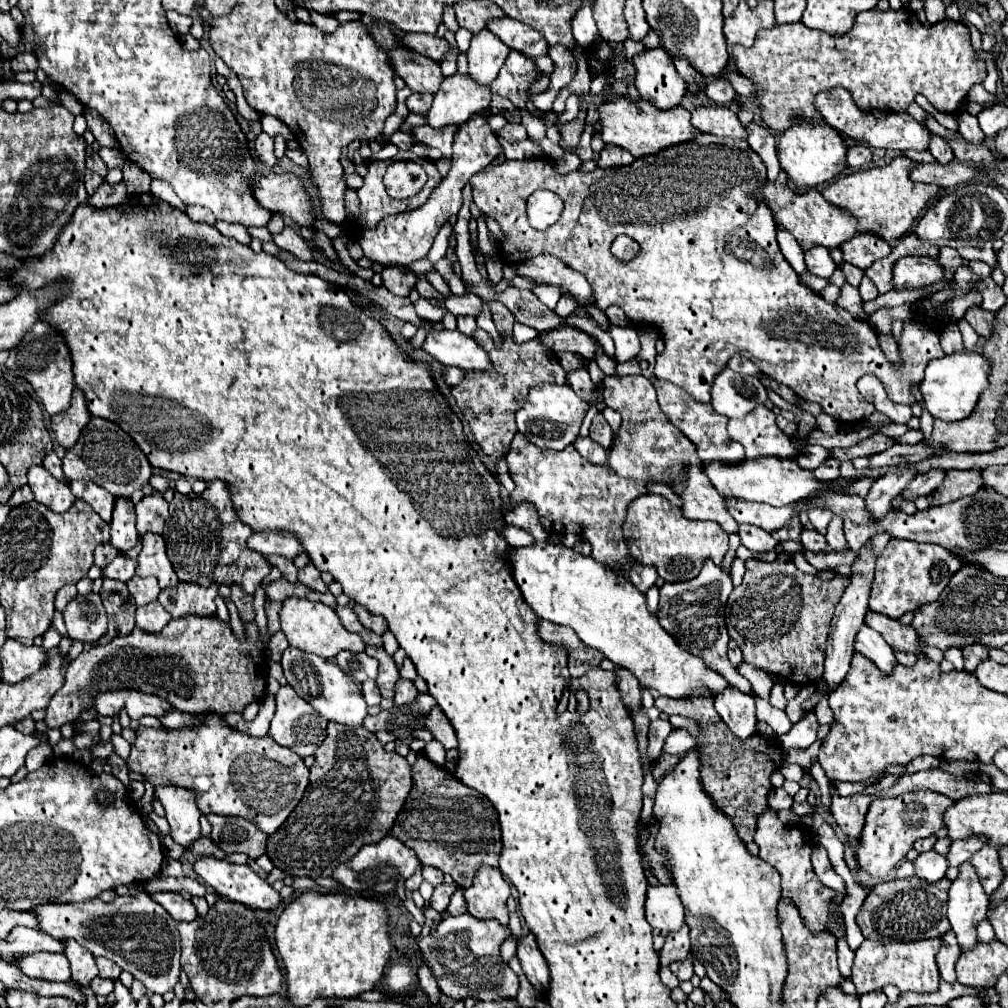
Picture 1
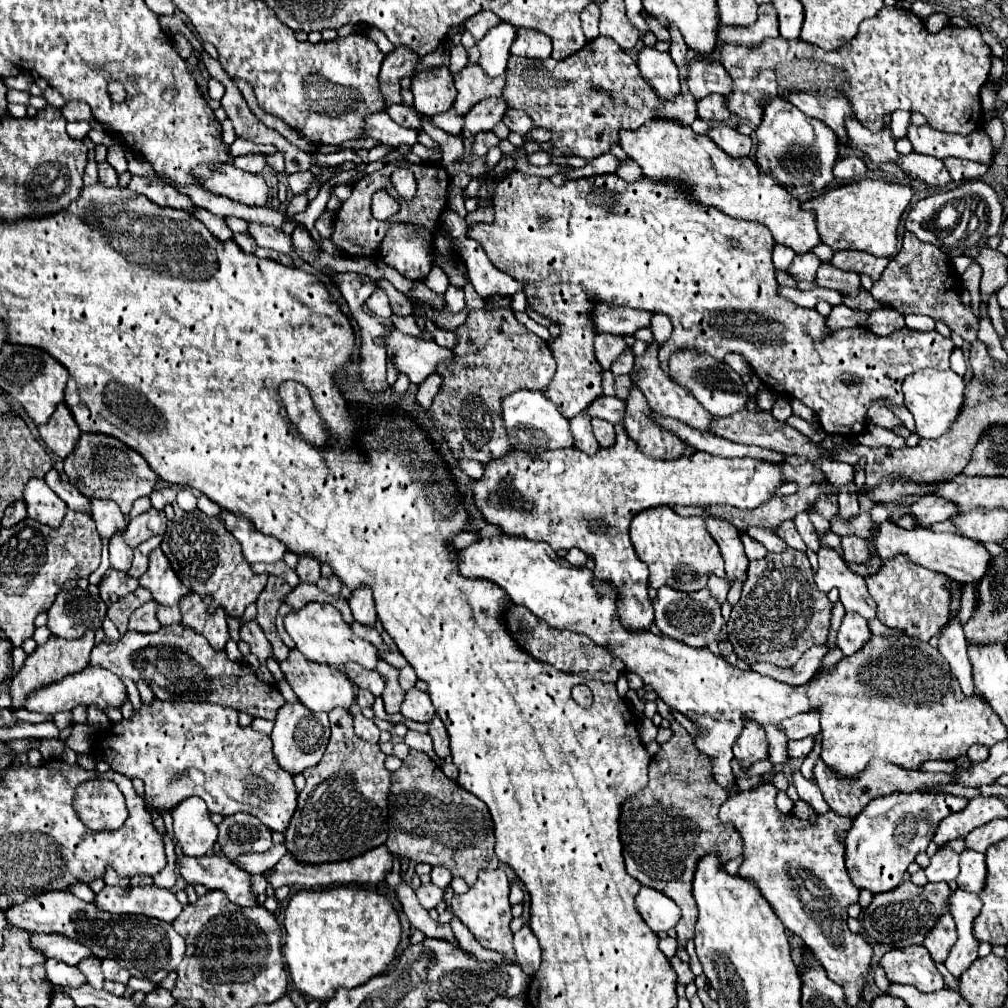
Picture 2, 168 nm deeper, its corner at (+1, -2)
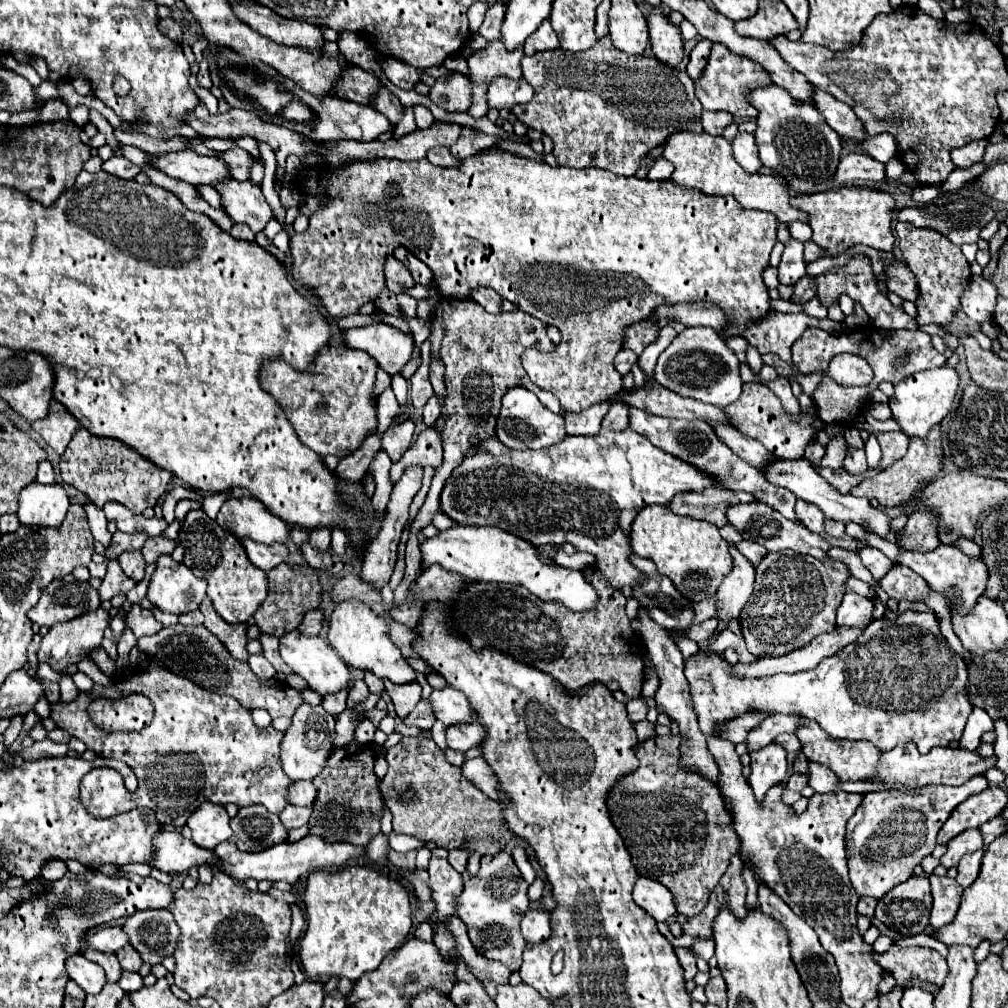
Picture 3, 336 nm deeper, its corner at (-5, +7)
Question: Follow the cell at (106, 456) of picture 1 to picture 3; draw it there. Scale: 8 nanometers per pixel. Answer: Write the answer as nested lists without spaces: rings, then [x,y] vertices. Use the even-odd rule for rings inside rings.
[[[84,428],[76,430],[66,452],[60,456],[60,474],[64,484],[84,492],[98,508],[104,508],[106,502],[118,502],[136,514],[148,506],[156,506],[172,482],[172,474],[168,470],[154,466],[122,442],[92,436]]]

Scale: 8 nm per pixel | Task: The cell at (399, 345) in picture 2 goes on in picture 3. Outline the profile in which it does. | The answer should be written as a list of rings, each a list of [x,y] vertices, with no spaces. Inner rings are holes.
[[[372,324],[346,330],[344,346],[372,354],[372,358],[378,360],[380,368],[394,376],[412,358],[414,338],[388,324]]]

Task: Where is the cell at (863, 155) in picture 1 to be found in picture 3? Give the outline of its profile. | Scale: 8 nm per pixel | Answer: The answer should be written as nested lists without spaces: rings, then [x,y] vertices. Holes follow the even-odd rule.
[[[846,154],[840,158],[840,166],[836,168],[834,180],[840,186],[846,186],[854,180],[872,180],[872,182],[880,182],[884,178],[884,164],[876,162],[874,158],[866,156],[866,154]]]

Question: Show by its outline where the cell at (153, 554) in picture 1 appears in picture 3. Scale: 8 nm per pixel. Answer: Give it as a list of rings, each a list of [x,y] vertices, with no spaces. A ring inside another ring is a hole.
[[[160,556],[158,558],[158,568],[156,568],[156,572],[150,580],[150,588],[148,588],[148,600],[158,610],[180,616],[184,612],[198,610],[204,596],[206,596],[206,582],[202,578],[196,578],[184,564],[174,562],[172,556]]]

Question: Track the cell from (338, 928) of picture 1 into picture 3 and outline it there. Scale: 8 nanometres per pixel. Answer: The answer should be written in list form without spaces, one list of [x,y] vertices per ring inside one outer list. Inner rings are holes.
[[[368,866],[312,872],[304,904],[308,928],[300,940],[298,954],[310,978],[346,976],[356,982],[362,974],[376,970],[386,954],[400,948],[412,926],[408,890]]]

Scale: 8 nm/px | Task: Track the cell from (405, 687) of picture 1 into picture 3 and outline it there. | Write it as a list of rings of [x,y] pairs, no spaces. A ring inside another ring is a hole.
[[[446,686],[442,690],[434,690],[430,696],[430,702],[434,706],[436,718],[440,722],[444,722],[446,726],[454,726],[460,722],[470,724],[478,718],[476,710],[472,710],[468,698],[452,686]]]

